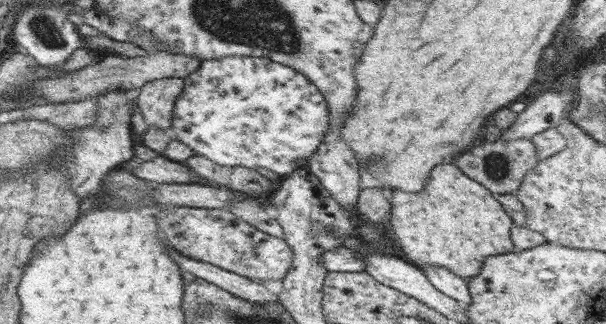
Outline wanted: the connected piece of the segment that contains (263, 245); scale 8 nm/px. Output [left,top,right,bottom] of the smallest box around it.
[158,206,291,280]

